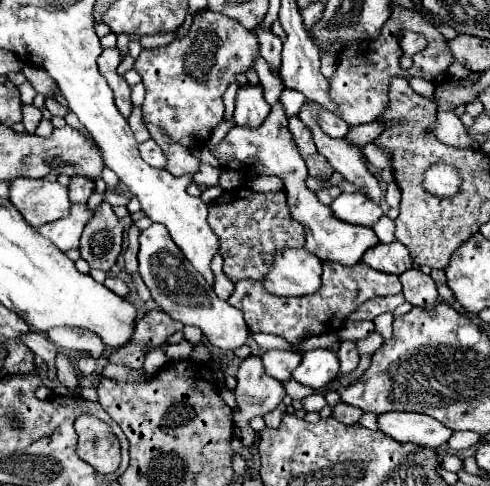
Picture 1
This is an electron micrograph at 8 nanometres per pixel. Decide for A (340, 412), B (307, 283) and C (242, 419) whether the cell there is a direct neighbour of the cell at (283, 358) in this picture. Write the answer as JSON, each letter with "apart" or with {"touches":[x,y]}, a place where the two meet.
{"A":"apart","B":"apart","C":{"touches":[267,371]}}

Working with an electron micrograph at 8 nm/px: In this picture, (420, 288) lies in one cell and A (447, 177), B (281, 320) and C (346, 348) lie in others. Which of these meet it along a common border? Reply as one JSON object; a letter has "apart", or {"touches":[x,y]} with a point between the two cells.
{"A":"apart","B":{"touches":[400,283]},"C":"apart"}

